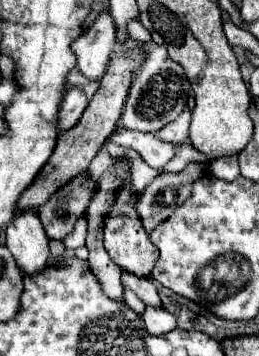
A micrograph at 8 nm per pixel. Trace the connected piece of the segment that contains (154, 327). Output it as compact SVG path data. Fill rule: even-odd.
M147 308L145 314L143 314L143 322L145 322L145 328L151 336L159 336L159 334L167 334L171 332L177 322L175 318L163 308L163 310L153 310L153 308Z

